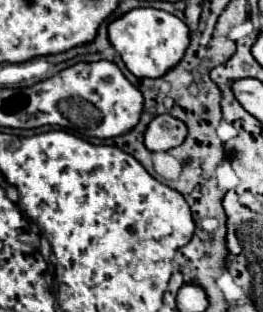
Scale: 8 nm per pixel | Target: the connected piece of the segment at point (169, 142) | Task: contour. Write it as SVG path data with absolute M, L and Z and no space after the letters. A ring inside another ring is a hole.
M159 115L145 131L145 147L149 151L169 151L181 145L185 137L187 127L181 119L173 119L171 115Z

